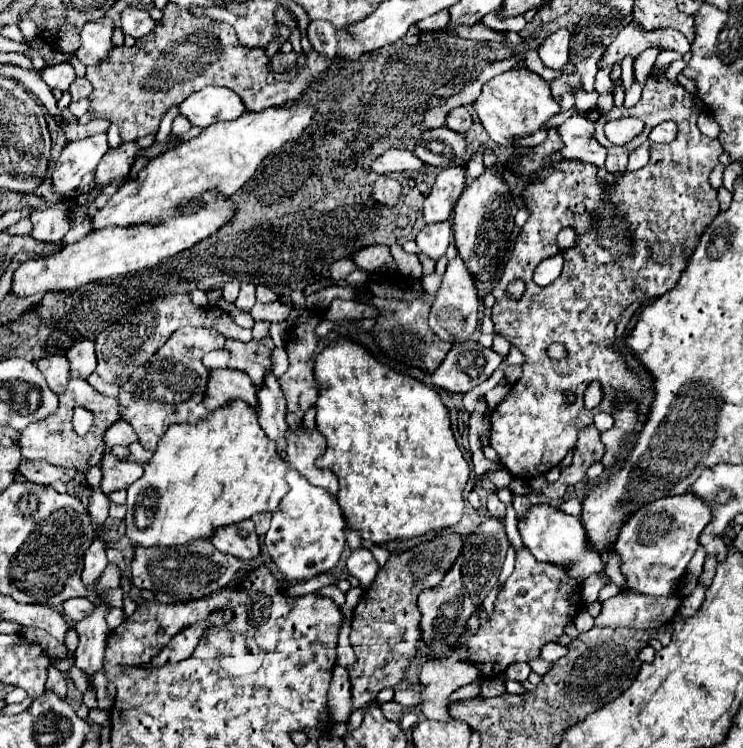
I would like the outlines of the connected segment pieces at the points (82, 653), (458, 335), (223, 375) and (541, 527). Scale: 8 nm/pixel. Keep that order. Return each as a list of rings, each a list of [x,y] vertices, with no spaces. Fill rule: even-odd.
[[[95,607],[93,615],[81,619],[75,625],[79,633],[79,647],[75,649],[75,667],[79,667],[85,677],[93,677],[103,669],[103,653],[107,643],[107,623],[105,623],[105,607]]]
[[[459,257],[449,261],[449,265],[447,265],[441,287],[437,291],[437,299],[435,299],[433,307],[431,307],[429,325],[443,341],[449,341],[449,343],[459,343],[459,341],[471,339],[475,329],[479,327],[479,295],[477,295],[477,287],[473,283],[473,277],[469,275],[469,271],[465,271],[465,263],[461,263]]]
[[[233,369],[211,371],[211,381],[205,395],[205,407],[217,411],[219,407],[231,405],[235,399],[243,399],[249,407],[257,409],[257,387],[249,375]]]
[[[545,503],[533,505],[531,511],[525,515],[525,519],[519,521],[519,531],[521,531],[525,547],[539,561],[567,567],[567,573],[573,579],[587,579],[589,575],[595,573],[595,575],[601,575],[605,579],[605,583],[611,583],[609,575],[605,573],[605,563],[603,563],[601,551],[597,551],[595,545],[589,541],[587,531],[579,517],[567,515],[561,509],[545,505]]]

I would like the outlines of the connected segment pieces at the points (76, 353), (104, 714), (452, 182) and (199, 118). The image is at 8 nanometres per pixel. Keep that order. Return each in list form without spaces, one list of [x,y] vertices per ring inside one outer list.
[[[93,341],[77,343],[75,347],[71,347],[67,351],[67,359],[71,363],[71,377],[73,379],[87,379],[97,367],[95,343]]]
[[[91,709],[89,711],[89,719],[101,727],[109,727],[111,725],[111,717],[109,717],[109,711],[103,711],[103,709]]]
[[[447,167],[443,169],[435,183],[431,193],[425,199],[425,209],[423,209],[423,221],[427,225],[431,223],[441,223],[451,219],[451,211],[461,197],[463,189],[467,187],[467,177],[463,167]]]
[[[205,87],[179,105],[179,113],[191,121],[191,125],[207,129],[219,121],[231,121],[245,113],[245,105],[235,91],[225,87]]]

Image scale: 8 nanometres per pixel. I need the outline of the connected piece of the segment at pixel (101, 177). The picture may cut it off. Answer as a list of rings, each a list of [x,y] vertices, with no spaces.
[[[123,141],[119,147],[111,147],[101,163],[95,169],[95,189],[93,193],[99,195],[101,187],[109,185],[113,179],[125,179],[135,163],[137,153],[141,151],[141,147],[137,145],[137,141]]]

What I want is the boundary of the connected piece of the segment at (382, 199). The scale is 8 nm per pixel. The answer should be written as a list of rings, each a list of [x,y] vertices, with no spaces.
[[[381,175],[377,179],[377,183],[373,185],[373,197],[381,203],[381,205],[387,205],[387,207],[393,207],[397,203],[397,197],[401,193],[401,185],[387,177],[387,175]]]

